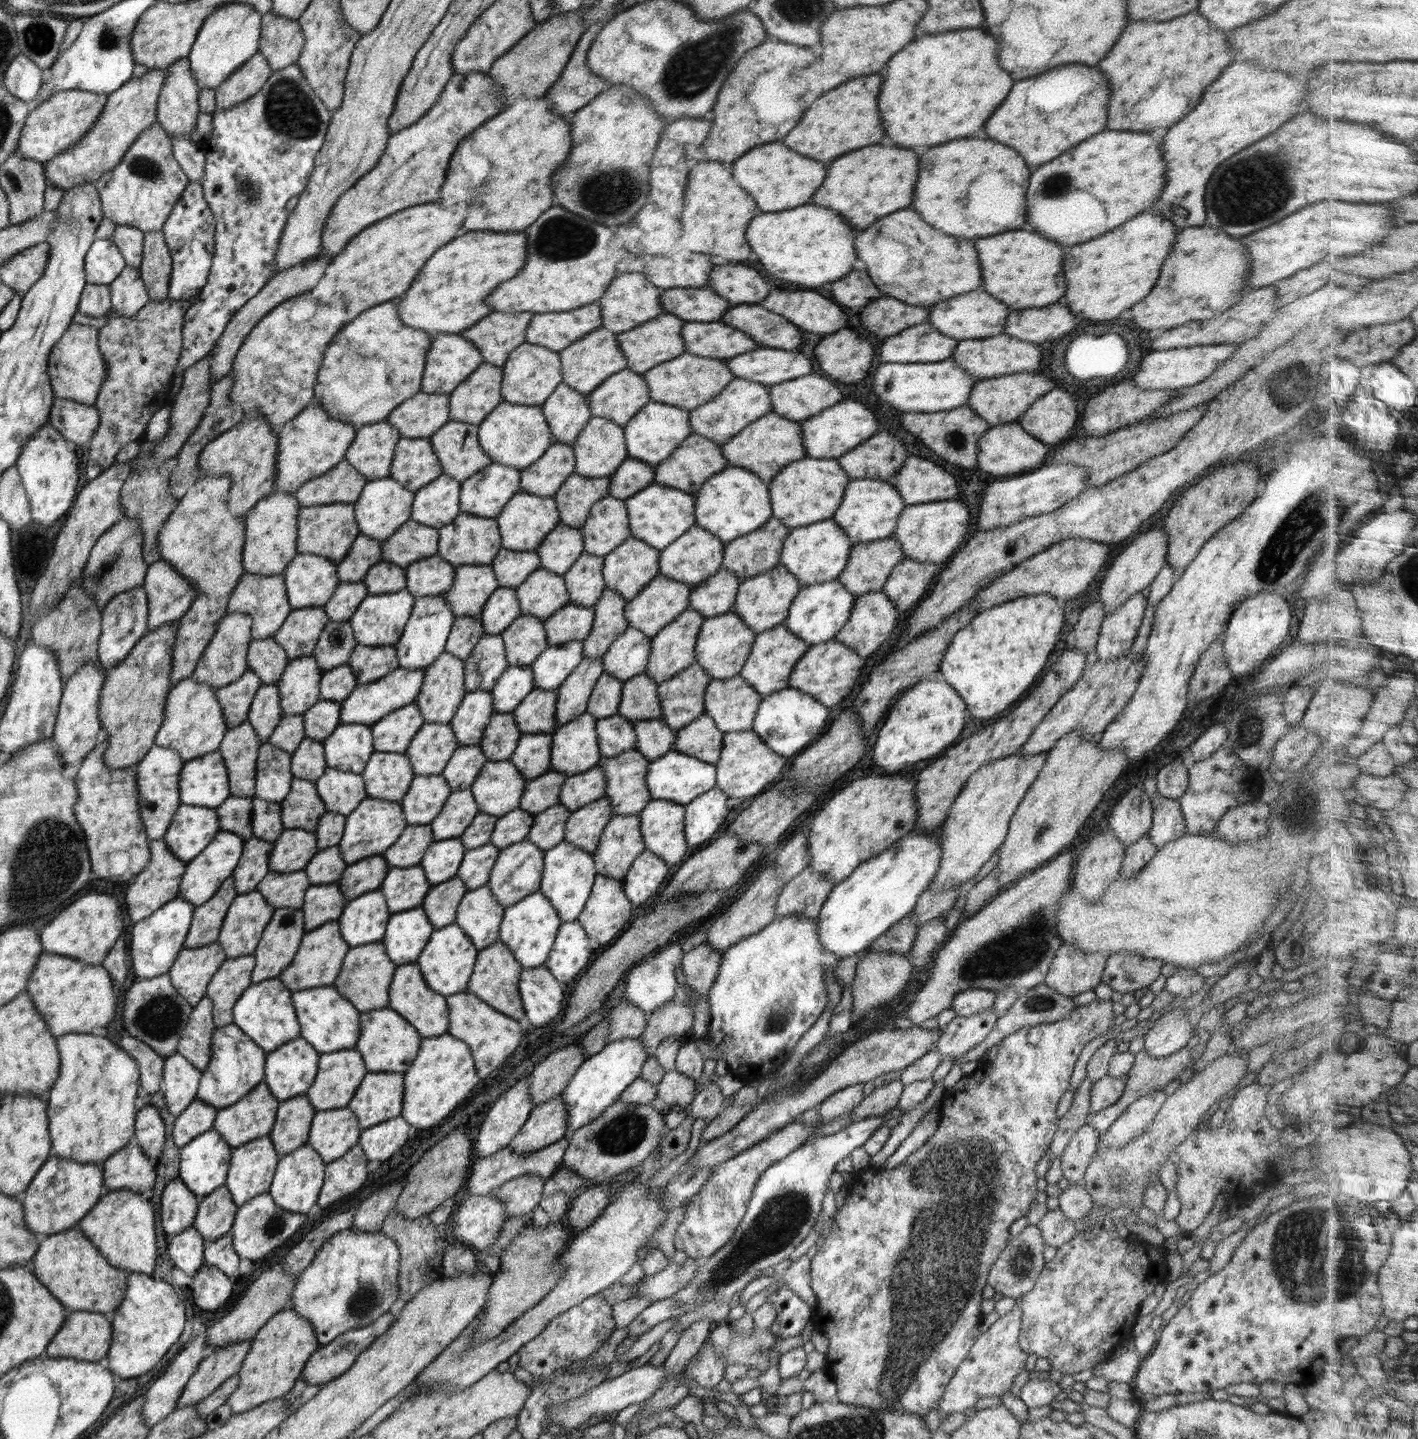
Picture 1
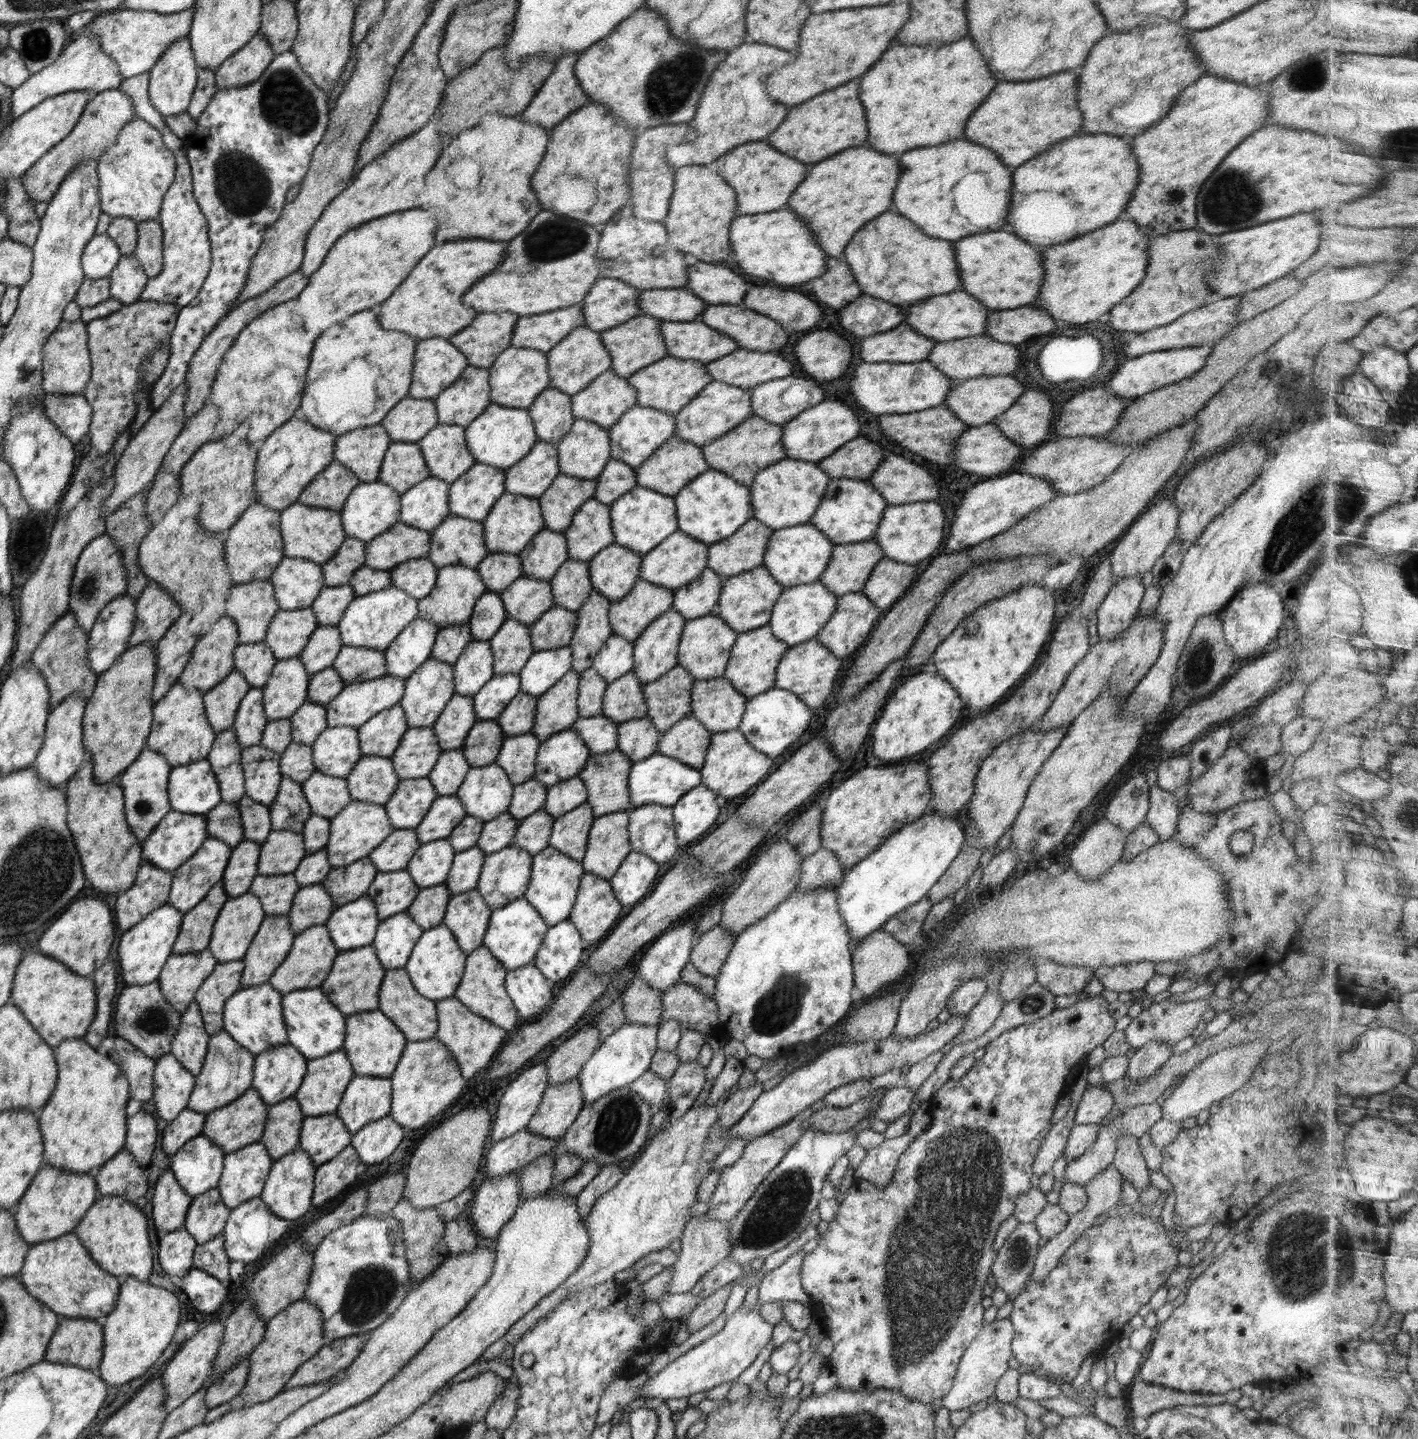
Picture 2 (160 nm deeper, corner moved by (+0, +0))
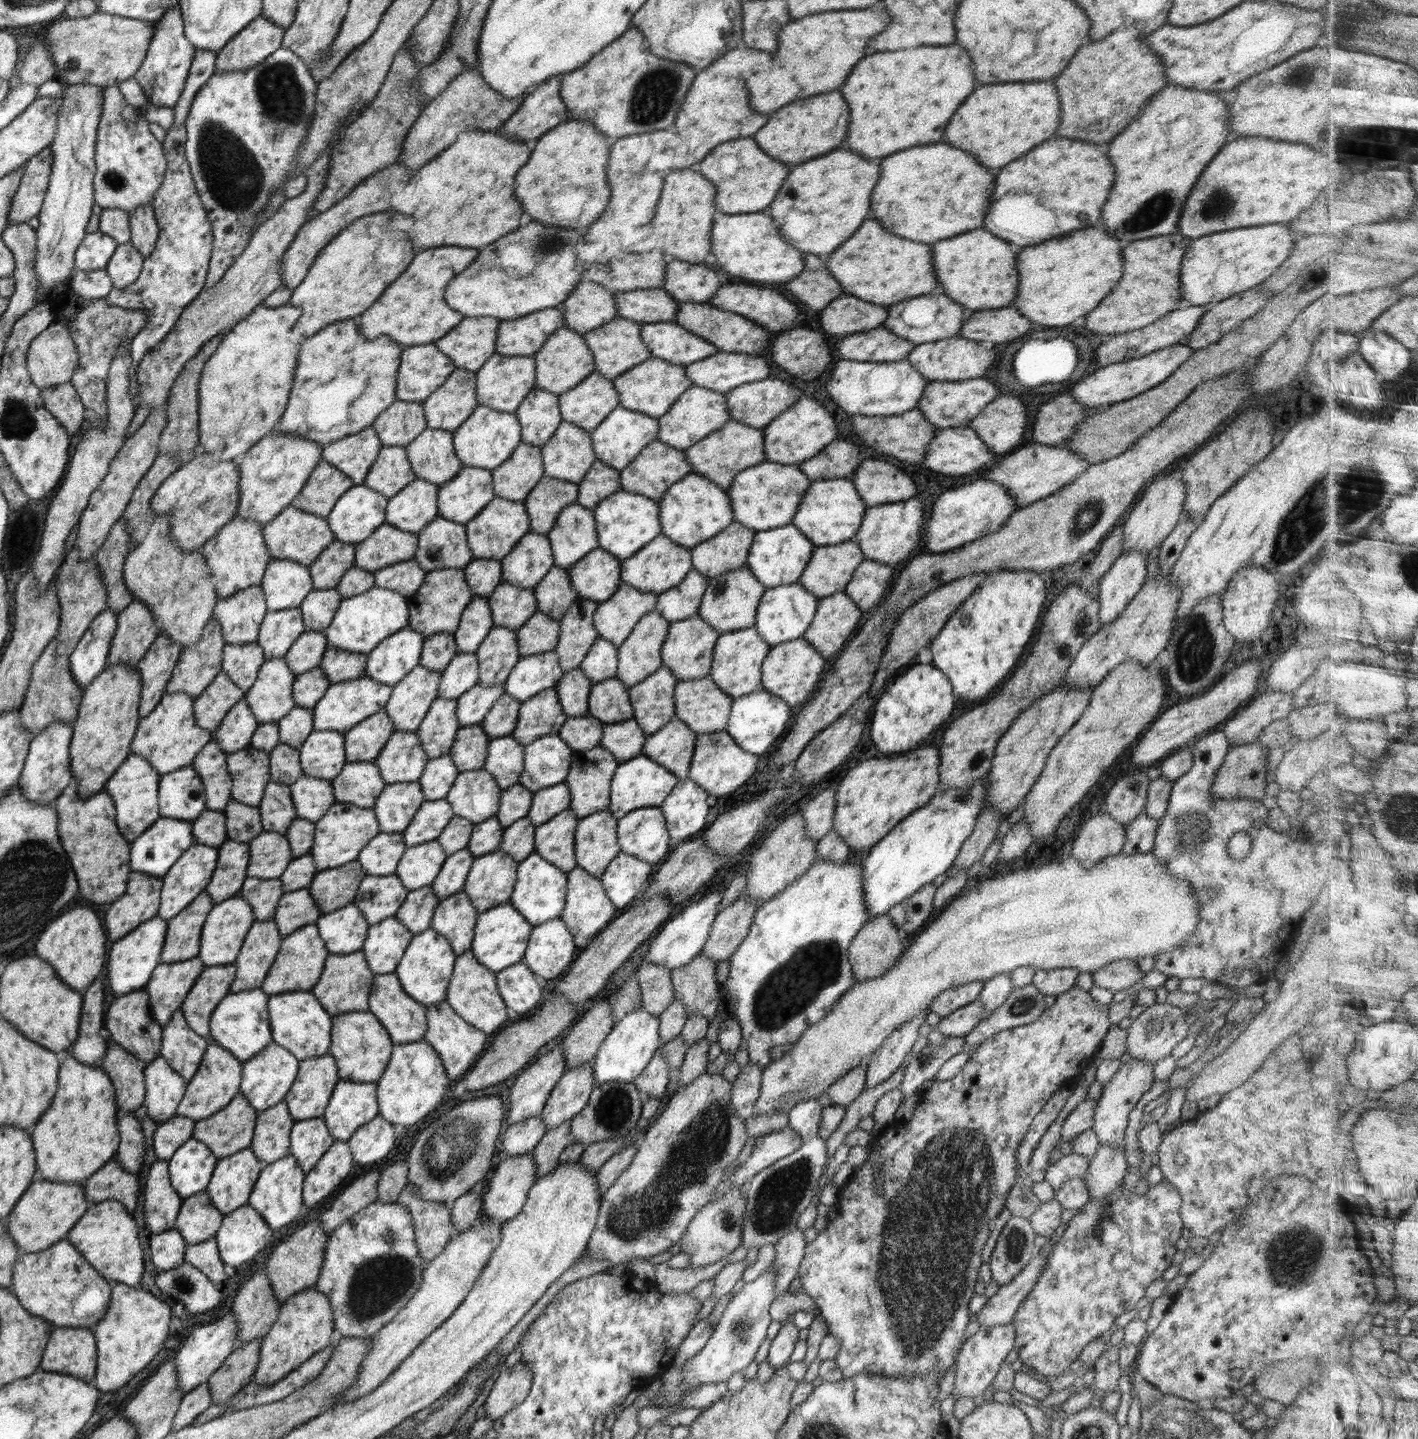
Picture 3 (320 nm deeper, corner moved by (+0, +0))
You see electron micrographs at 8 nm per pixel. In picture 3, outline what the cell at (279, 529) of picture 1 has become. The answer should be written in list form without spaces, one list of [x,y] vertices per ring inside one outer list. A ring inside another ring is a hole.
[[[235,516],[201,547],[200,552],[206,557],[205,563],[216,579],[218,599],[228,598],[235,592],[261,583],[266,567],[272,560],[268,546],[264,543],[263,526],[256,521]]]

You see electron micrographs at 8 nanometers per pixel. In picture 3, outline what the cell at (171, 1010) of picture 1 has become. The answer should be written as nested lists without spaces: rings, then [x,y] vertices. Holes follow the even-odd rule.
[[[146,988],[116,998],[106,1010],[104,1027],[110,1032],[109,1042],[119,1044],[138,1060],[149,1063],[159,1055],[163,1027],[151,1015]]]

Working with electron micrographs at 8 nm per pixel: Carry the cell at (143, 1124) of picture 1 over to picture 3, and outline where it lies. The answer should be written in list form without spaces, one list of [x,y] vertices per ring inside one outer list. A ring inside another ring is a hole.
[[[134,1112],[117,1120],[120,1144],[112,1160],[128,1172],[138,1173],[144,1162],[144,1133]]]

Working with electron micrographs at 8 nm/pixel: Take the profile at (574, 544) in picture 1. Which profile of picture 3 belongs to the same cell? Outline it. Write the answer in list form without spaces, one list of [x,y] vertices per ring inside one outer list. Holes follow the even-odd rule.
[[[528,532],[500,561],[502,580],[518,588],[535,587],[554,565],[552,545],[546,534]]]

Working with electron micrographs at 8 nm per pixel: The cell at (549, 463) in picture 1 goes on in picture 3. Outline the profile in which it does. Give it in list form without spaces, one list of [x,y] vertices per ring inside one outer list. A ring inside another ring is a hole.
[[[518,443],[508,460],[491,470],[495,497],[523,501],[544,478],[543,472],[541,447]]]

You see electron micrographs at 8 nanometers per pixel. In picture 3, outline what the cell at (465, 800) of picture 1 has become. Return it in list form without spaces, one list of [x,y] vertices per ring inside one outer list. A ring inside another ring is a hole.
[[[445,798],[424,801],[403,832],[404,844],[413,847],[437,840],[454,815],[451,804]]]

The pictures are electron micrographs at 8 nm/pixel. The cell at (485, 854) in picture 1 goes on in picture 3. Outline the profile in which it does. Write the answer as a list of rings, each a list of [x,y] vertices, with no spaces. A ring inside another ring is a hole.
[[[467,848],[447,856],[438,876],[431,884],[432,890],[440,900],[463,890],[474,859]]]

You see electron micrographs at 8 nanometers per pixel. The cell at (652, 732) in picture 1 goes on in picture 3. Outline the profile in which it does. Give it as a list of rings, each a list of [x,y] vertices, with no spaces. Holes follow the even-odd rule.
[[[634,718],[603,723],[600,745],[615,755],[618,763],[622,763],[642,755],[647,736]]]

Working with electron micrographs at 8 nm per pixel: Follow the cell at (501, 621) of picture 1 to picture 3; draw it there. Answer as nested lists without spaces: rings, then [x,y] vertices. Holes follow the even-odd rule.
[[[474,596],[462,612],[459,628],[453,633],[458,652],[476,652],[492,628],[494,623],[492,623],[492,613],[490,613],[487,597]]]

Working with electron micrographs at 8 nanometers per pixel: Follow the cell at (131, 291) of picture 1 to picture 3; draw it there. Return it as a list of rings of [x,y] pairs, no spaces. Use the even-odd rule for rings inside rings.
[[[131,242],[117,245],[105,268],[113,286],[125,289],[136,282],[143,270],[143,259],[140,251],[137,251]]]

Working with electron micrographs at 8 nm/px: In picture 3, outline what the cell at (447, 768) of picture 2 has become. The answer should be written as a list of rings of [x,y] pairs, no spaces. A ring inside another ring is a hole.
[[[449,755],[429,759],[419,778],[424,800],[444,799],[454,784],[459,770]]]

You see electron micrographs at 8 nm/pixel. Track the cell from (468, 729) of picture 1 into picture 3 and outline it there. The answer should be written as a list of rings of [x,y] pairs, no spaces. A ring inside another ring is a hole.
[[[437,698],[430,705],[415,733],[428,759],[434,759],[449,755],[460,727],[457,699]]]

